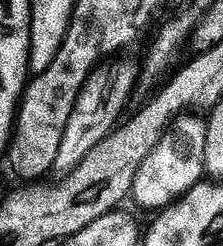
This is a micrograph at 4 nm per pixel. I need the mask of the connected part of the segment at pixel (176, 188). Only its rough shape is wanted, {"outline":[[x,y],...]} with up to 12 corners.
{"outline":[[176,119],[137,169],[131,199],[158,212],[204,182],[206,122]]}

